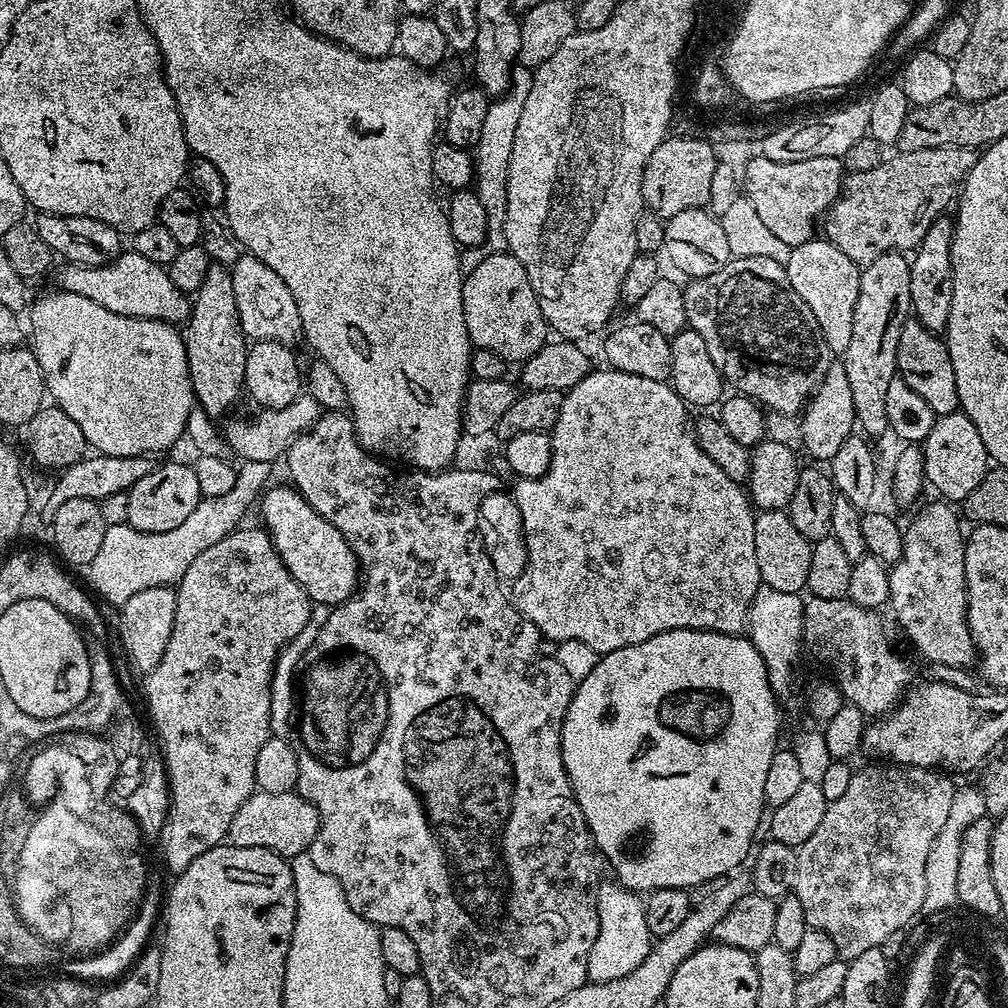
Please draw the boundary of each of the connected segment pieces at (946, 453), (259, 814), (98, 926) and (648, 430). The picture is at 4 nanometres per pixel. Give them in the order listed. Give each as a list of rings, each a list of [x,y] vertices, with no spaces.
[[[962,411],[937,416],[934,430],[922,442],[925,462],[925,481],[936,487],[941,497],[948,502],[962,502],[978,482],[988,473],[990,457],[978,434],[978,426]]]
[[[257,790],[250,799],[242,802],[242,806],[238,806],[238,814],[234,814],[234,822],[230,822],[226,840],[236,848],[265,848],[279,856],[291,858],[307,853],[319,829],[318,810],[303,796],[295,791],[266,794]]]
[[[53,802],[47,805],[41,812],[44,813],[29,826],[28,833],[23,833],[22,839],[26,841],[26,846],[18,846],[18,855],[23,858],[24,864],[26,864],[22,868],[14,868],[16,877],[26,880],[26,900],[20,900],[20,908],[24,916],[28,916],[28,924],[32,924],[32,928],[40,928],[40,932],[44,932],[44,936],[48,936],[48,940],[60,940],[60,944],[68,944],[69,954],[95,953],[96,950],[92,947],[92,944],[96,944],[99,949],[104,948],[100,940],[106,941],[107,945],[112,944],[124,932],[125,928],[128,927],[144,897],[146,881],[144,882],[144,856],[140,853],[140,842],[142,843],[140,825],[138,825],[136,820],[126,818],[126,820],[117,826],[116,832],[107,832],[106,829],[99,828],[96,824],[91,824],[84,817],[84,814],[81,814],[79,811],[71,812],[70,810],[66,810],[63,803],[60,802]]]
[[[593,370],[593,371],[591,371],[591,372],[589,372],[589,374],[588,374],[588,376],[587,376],[587,377],[586,377],[586,378],[582,378],[582,382],[578,382],[578,386],[574,386],[574,387],[573,387],[573,388],[570,388],[570,389],[568,389],[568,391],[567,391],[567,392],[565,392],[565,393],[564,393],[564,401],[563,401],[563,402],[562,402],[562,410],[561,410],[561,411],[560,411],[560,413],[559,413],[559,414],[558,414],[558,422],[557,422],[557,423],[556,423],[556,424],[555,424],[555,426],[553,426],[553,428],[552,428],[552,430],[551,430],[551,433],[550,433],[550,435],[551,435],[551,438],[552,438],[552,456],[551,456],[551,464],[550,464],[550,466],[549,466],[549,467],[548,467],[548,468],[547,468],[547,472],[546,472],[546,474],[544,474],[544,475],[542,475],[542,476],[538,476],[538,477],[533,477],[533,478],[528,478],[528,479],[525,479],[525,480],[522,480],[522,481],[519,481],[519,482],[518,482],[518,483],[520,483],[520,484],[519,484],[519,485],[518,485],[518,486],[517,486],[517,488],[516,488],[516,492],[515,492],[515,491],[514,491],[514,499],[515,499],[515,502],[516,502],[516,504],[517,504],[517,505],[518,505],[518,507],[519,507],[519,510],[520,510],[520,512],[521,512],[521,518],[522,518],[522,520],[523,520],[523,530],[524,530],[524,534],[525,534],[525,538],[526,538],[526,542],[527,542],[527,550],[528,550],[528,561],[527,561],[527,562],[526,562],[526,566],[525,566],[525,570],[524,570],[524,573],[522,573],[522,575],[521,575],[521,576],[520,576],[520,577],[518,577],[518,578],[517,578],[517,579],[516,579],[516,580],[514,580],[514,581],[511,581],[511,584],[510,584],[510,599],[511,599],[511,601],[512,601],[512,603],[513,603],[513,604],[515,604],[515,606],[516,606],[516,608],[517,608],[517,610],[519,610],[519,612],[520,612],[520,613],[522,613],[522,614],[523,614],[523,615],[524,615],[524,617],[525,617],[525,618],[526,618],[526,619],[528,619],[528,620],[529,620],[529,621],[530,621],[530,622],[534,622],[534,626],[535,626],[535,627],[536,627],[536,629],[538,629],[538,630],[539,630],[539,632],[540,632],[540,634],[541,634],[541,637],[544,637],[544,638],[547,638],[547,639],[550,639],[550,640],[555,640],[555,641],[557,641],[557,642],[559,642],[559,641],[562,641],[562,640],[573,640],[573,641],[574,641],[574,642],[586,642],[586,646],[594,646],[594,650],[595,650],[595,651],[596,651],[596,652],[598,652],[598,653],[601,653],[601,654],[603,654],[603,653],[605,653],[605,652],[613,652],[613,651],[614,651],[614,650],[622,650],[622,646],[630,646],[630,645],[631,645],[631,644],[637,644],[637,643],[638,643],[638,642],[646,642],[646,638],[654,638],[654,634],[662,634],[662,633],[663,633],[663,632],[665,632],[665,631],[666,631],[666,630],[686,630],[686,629],[687,629],[687,628],[693,628],[693,629],[694,629],[694,630],[702,630],[702,631],[703,631],[703,632],[721,632],[721,633],[722,633],[722,634],[730,634],[730,635],[731,635],[731,636],[738,636],[738,635],[741,635],[741,633],[743,633],[743,632],[744,632],[744,631],[745,631],[745,628],[746,628],[746,625],[747,625],[747,623],[748,623],[748,611],[749,611],[749,610],[750,610],[750,606],[751,606],[751,605],[752,605],[752,603],[753,603],[753,602],[754,602],[754,598],[755,598],[755,597],[756,597],[756,591],[758,591],[758,589],[760,589],[760,588],[761,588],[761,587],[762,587],[762,581],[761,581],[761,578],[760,578],[760,571],[759,571],[759,570],[758,570],[758,558],[757,558],[757,557],[756,557],[756,556],[755,556],[755,554],[754,554],[754,522],[755,522],[755,521],[756,521],[756,512],[755,512],[755,511],[754,511],[754,505],[753,505],[753,503],[752,503],[752,501],[751,501],[751,499],[750,499],[750,496],[749,496],[749,493],[748,493],[748,492],[747,492],[747,491],[745,491],[745,489],[744,489],[744,488],[743,488],[743,487],[741,487],[741,485],[739,485],[739,484],[737,484],[737,483],[736,483],[736,481],[735,481],[735,480],[731,480],[731,478],[730,478],[730,477],[729,477],[729,476],[728,476],[728,475],[727,475],[727,474],[726,474],[726,470],[722,470],[722,466],[718,466],[718,462],[714,462],[714,458],[710,458],[710,454],[706,454],[706,450],[702,450],[702,449],[701,449],[701,448],[700,448],[700,443],[698,443],[698,441],[697,441],[697,440],[696,440],[696,438],[695,438],[695,435],[694,435],[694,432],[693,432],[693,429],[692,429],[692,428],[691,428],[691,427],[690,427],[690,420],[689,420],[689,424],[688,424],[688,412],[689,412],[689,409],[688,409],[688,408],[687,408],[687,407],[686,407],[686,405],[685,405],[685,403],[684,403],[684,400],[683,400],[683,399],[682,399],[682,397],[681,397],[681,396],[680,396],[680,395],[679,395],[679,394],[677,394],[677,392],[675,392],[675,390],[674,390],[674,389],[673,389],[673,388],[672,388],[672,385],[671,385],[671,383],[668,383],[668,382],[665,382],[665,381],[662,381],[662,380],[655,380],[655,379],[654,379],[654,378],[638,378],[638,374],[626,374],[626,373],[625,373],[625,372],[618,372],[618,371],[615,371],[615,370],[603,370],[603,371],[604,371],[604,372],[599,372],[599,370]]]

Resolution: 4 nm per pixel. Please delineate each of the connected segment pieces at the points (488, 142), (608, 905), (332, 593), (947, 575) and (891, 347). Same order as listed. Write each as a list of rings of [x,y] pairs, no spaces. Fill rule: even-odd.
[[[526,64],[513,67],[520,76],[511,74],[511,84],[505,95],[493,99],[487,108],[485,121],[481,133],[474,145],[474,191],[479,202],[485,208],[487,222],[487,238],[478,247],[463,248],[459,254],[459,272],[469,276],[483,261],[496,252],[507,249],[505,242],[505,216],[506,216],[506,186],[508,185],[508,172],[510,154],[513,153],[514,135],[518,128],[518,121],[522,118],[527,95],[533,86],[533,69]]]
[[[619,882],[611,883],[601,883],[596,891],[600,933],[594,942],[594,950],[590,950],[588,963],[588,975],[596,982],[617,980],[630,974],[647,958],[654,943],[654,937],[646,926],[643,899],[633,889],[626,888]]]
[[[269,487],[258,501],[259,508],[264,515],[263,527],[271,536],[286,570],[290,570],[302,590],[306,590],[313,605],[335,606],[346,602],[356,593],[362,573],[354,550],[350,550],[346,538],[342,538],[342,534],[338,534],[338,530],[334,530],[334,526],[330,526],[322,514],[315,512],[295,488]]]
[[[936,498],[933,504],[928,504],[912,521],[909,522],[908,528],[903,529],[904,545],[902,546],[902,558],[898,558],[896,564],[891,565],[888,577],[890,578],[890,594],[888,595],[888,604],[890,608],[896,611],[896,620],[900,623],[902,631],[908,635],[909,640],[913,646],[925,656],[932,664],[941,664],[944,668],[968,668],[977,663],[978,649],[976,647],[976,640],[970,634],[968,629],[968,587],[966,586],[966,562],[964,561],[964,545],[966,543],[965,529],[960,529],[962,525],[962,516],[959,511],[956,512],[951,503],[945,502],[943,499]]]
[[[903,251],[887,252],[874,262],[863,265],[858,286],[858,302],[854,306],[854,331],[850,334],[850,346],[842,354],[846,378],[850,382],[850,395],[854,397],[854,410],[859,431],[865,437],[880,436],[889,431],[886,418],[886,393],[890,382],[898,375],[898,338],[902,326],[910,319],[912,299],[910,298],[910,260]]]

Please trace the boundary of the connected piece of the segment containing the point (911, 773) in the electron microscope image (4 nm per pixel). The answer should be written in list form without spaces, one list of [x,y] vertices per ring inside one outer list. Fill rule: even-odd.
[[[880,766],[884,768],[864,768],[861,772],[857,771],[853,775],[850,787],[847,788],[846,794],[842,794],[842,798],[831,801],[826,810],[826,815],[822,818],[821,824],[818,825],[818,830],[814,830],[814,834],[810,834],[810,838],[806,838],[806,842],[798,849],[796,853],[796,877],[794,878],[794,894],[798,898],[798,902],[802,902],[802,910],[806,910],[806,922],[809,928],[817,928],[827,934],[834,942],[837,953],[841,957],[851,958],[858,954],[863,954],[865,950],[871,948],[879,948],[882,942],[886,942],[886,938],[890,938],[890,934],[894,934],[894,930],[899,928],[907,929],[908,923],[915,918],[916,915],[921,915],[924,907],[924,895],[926,894],[926,857],[930,855],[930,846],[934,846],[934,842],[938,838],[938,834],[942,834],[942,826],[946,822],[946,817],[950,814],[950,802],[954,802],[954,794],[956,793],[957,785],[952,784],[953,777],[945,774],[940,770],[933,770],[931,768],[913,768],[911,766]]]

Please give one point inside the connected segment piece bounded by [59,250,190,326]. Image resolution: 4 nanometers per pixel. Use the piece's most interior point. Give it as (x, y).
(131, 285)

